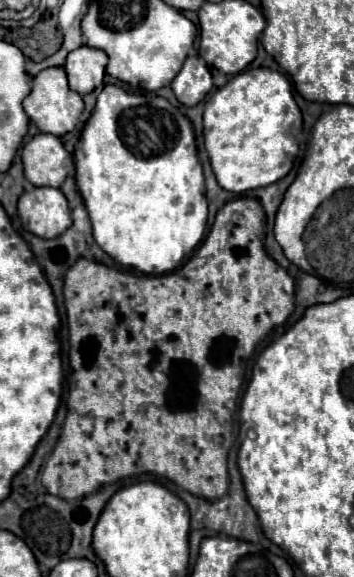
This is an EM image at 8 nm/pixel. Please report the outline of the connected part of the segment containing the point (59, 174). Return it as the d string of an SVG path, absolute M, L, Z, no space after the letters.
M53 134L33 136L21 150L25 178L33 186L59 188L75 170L73 156L63 148L61 140Z

